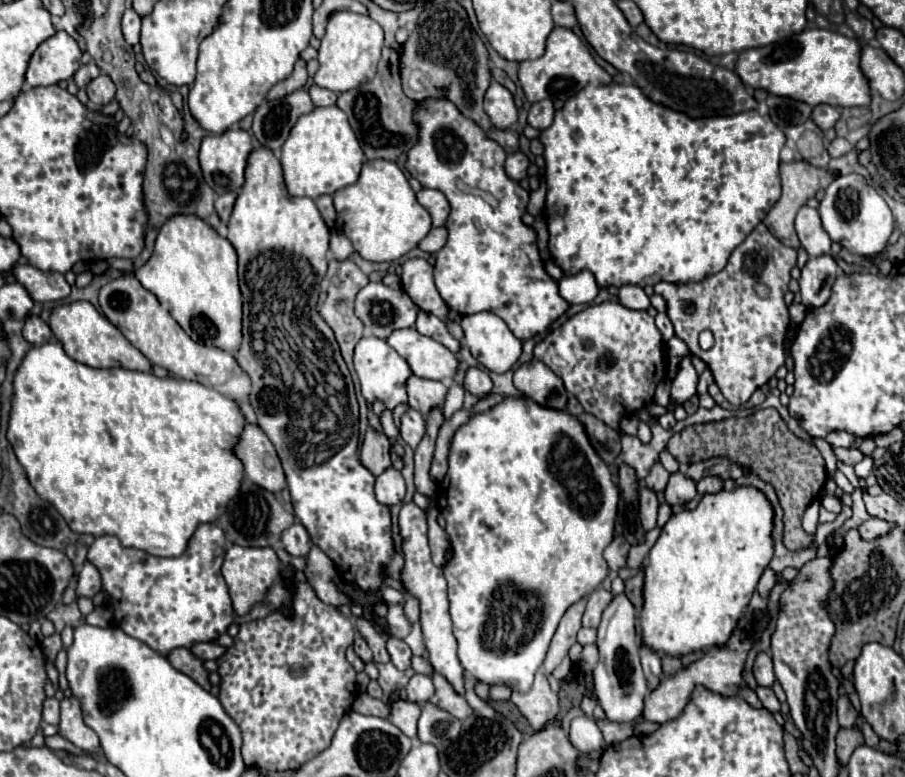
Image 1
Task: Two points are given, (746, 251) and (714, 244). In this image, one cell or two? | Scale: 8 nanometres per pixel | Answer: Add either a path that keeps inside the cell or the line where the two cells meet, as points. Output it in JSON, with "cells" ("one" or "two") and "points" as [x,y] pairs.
{"cells":"two","points":[[654,287],[660,281],[672,282],[673,284],[700,282],[703,278],[723,270],[733,250],[762,223]]}

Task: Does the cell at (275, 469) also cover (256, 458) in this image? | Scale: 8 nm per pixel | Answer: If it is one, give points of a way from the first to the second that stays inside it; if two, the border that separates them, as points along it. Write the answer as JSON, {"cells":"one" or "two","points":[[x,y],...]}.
{"cells":"one","points":[[264,469]]}

